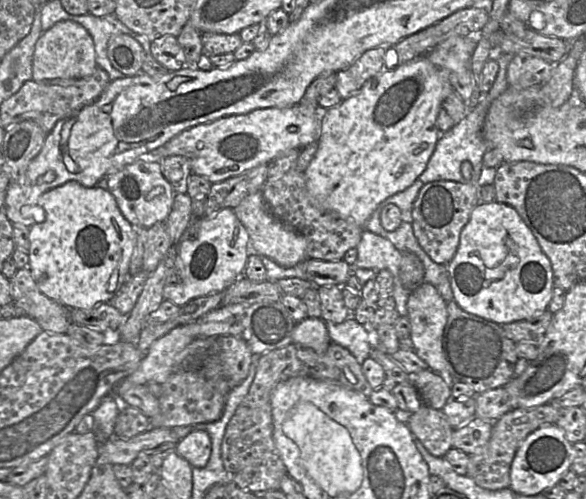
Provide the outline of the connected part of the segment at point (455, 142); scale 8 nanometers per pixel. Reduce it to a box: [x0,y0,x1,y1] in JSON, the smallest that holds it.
[419,52,513,187]

